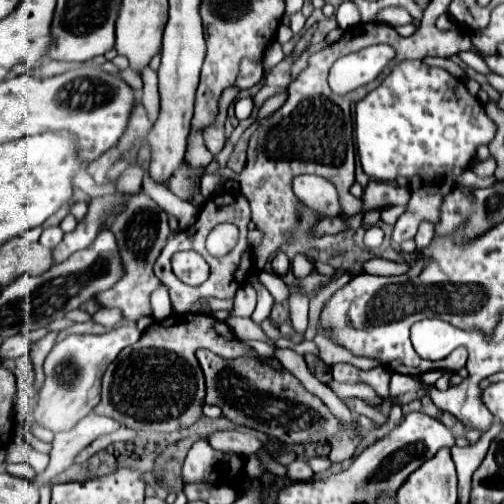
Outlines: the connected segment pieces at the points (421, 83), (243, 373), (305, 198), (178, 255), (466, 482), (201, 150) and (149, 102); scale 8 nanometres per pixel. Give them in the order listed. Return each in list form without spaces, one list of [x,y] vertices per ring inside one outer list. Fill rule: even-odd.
[[[422,60],[402,61],[374,91],[355,104],[355,143],[364,173],[376,181],[394,181],[402,175],[408,177],[412,187],[408,211],[392,229],[394,245],[414,239],[420,221],[436,223],[442,195],[452,191],[454,177],[468,167],[480,143],[492,141],[494,133],[496,125],[486,117],[480,101],[466,91],[464,83],[440,67],[424,65]]]
[[[198,349],[196,359],[206,377],[206,403],[218,405],[222,417],[234,425],[254,427],[254,431],[276,437],[284,443],[316,443],[334,435],[340,421],[304,389],[304,385],[288,371],[278,373],[256,359],[222,359],[208,349]]]
[[[300,175],[294,179],[294,193],[306,207],[312,211],[324,215],[324,217],[336,217],[342,215],[340,205],[338,205],[338,195],[336,187],[318,177],[318,175]]]
[[[194,249],[176,251],[170,257],[170,261],[174,274],[186,285],[196,287],[196,285],[200,285],[200,283],[204,283],[208,279],[208,263]],[[187,259],[190,259],[191,267],[188,267],[187,263],[185,263]]]
[[[490,429],[480,437],[478,443],[470,445],[470,447],[452,447],[452,459],[456,465],[456,473],[458,473],[458,483],[460,483],[460,503],[468,503],[468,495],[470,495],[470,477],[474,473],[474,469],[484,461],[486,451],[490,441],[494,439],[494,435],[490,433]]]
[[[192,135],[192,137],[190,137],[190,149],[188,149],[188,153],[186,153],[186,159],[188,159],[190,163],[194,163],[194,167],[198,167],[198,165],[208,165],[214,157],[212,157],[210,151],[204,147],[202,139],[200,139],[198,135]]]
[[[144,67],[140,75],[142,75],[142,81],[144,81],[142,105],[146,107],[150,119],[156,121],[158,109],[160,109],[160,101],[158,101],[158,77],[156,77],[156,71],[152,71],[150,67]]]

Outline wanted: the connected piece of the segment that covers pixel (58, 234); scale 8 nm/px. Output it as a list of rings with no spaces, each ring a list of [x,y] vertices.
[[[48,227],[48,229],[44,229],[42,231],[42,235],[40,235],[40,245],[44,245],[44,247],[48,247],[48,249],[54,249],[60,241],[62,241],[62,229],[60,227]]]

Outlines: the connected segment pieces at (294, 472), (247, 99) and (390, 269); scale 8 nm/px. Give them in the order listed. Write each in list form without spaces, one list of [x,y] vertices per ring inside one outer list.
[[[292,461],[292,463],[288,463],[286,465],[286,477],[288,479],[296,479],[296,481],[300,481],[300,479],[310,479],[310,475],[312,475],[312,471],[310,471],[310,467],[304,463],[304,461]]]
[[[242,95],[235,104],[235,116],[241,121],[246,119],[252,113],[252,97],[250,95]]]
[[[371,258],[362,263],[362,269],[366,273],[380,276],[400,276],[406,274],[410,266],[408,263],[394,263],[394,261],[384,260],[382,258]]]

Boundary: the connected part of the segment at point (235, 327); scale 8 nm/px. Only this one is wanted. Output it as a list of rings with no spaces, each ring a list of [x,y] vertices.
[[[230,317],[226,319],[228,325],[232,325],[232,331],[236,331],[236,335],[240,335],[240,339],[258,339],[258,341],[268,341],[268,337],[264,335],[264,331],[252,323],[252,319],[240,319],[240,317]]]

